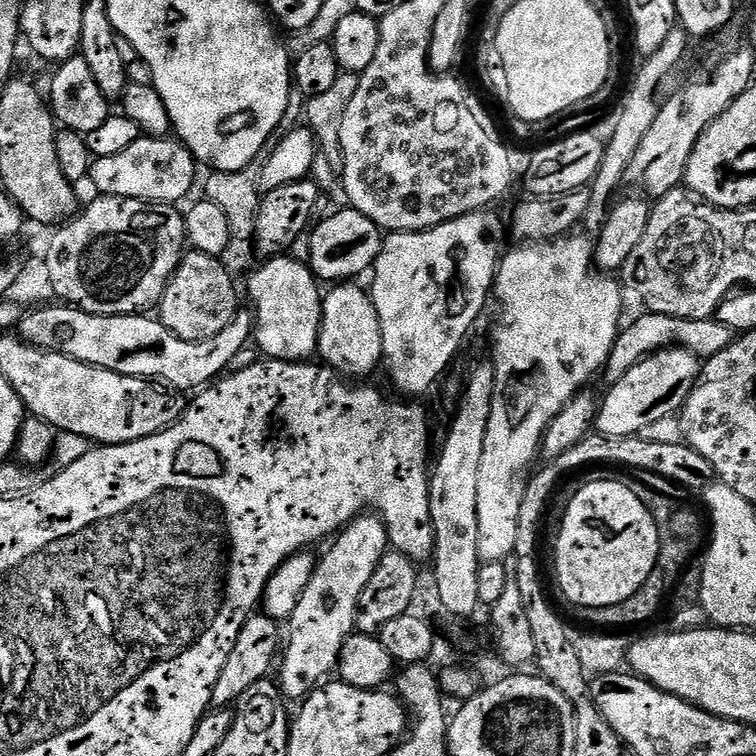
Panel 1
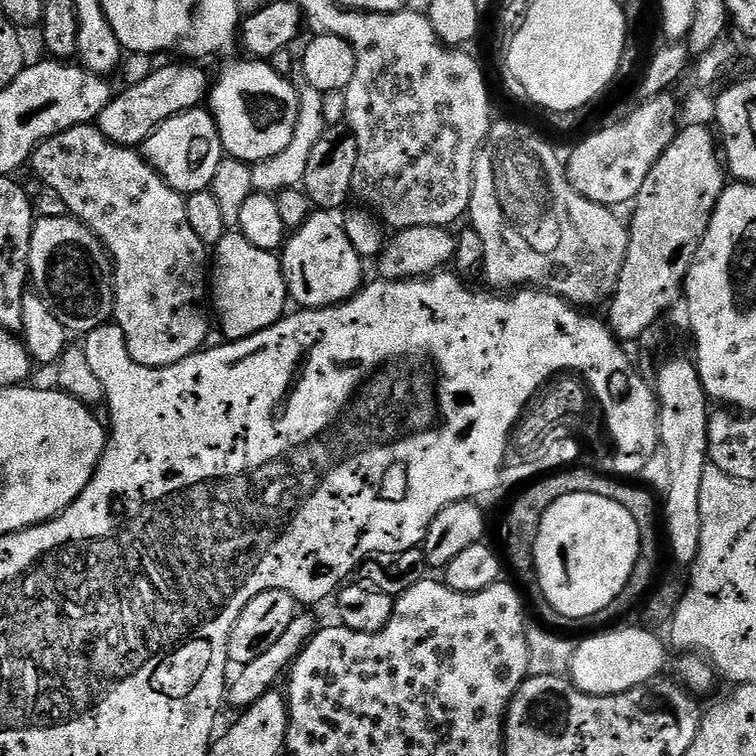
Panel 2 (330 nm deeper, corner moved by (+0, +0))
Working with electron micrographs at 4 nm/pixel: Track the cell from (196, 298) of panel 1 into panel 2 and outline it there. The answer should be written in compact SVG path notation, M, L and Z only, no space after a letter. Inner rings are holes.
M79 124L77 128L71 128L65 132L57 132L56 135L37 144L32 151L30 168L36 171L36 176L52 188L52 192L65 204L67 211L76 219L81 220L104 245L114 265L114 287L116 290L116 306L114 309L114 323L120 327L126 338L126 350L130 350L130 358L138 362L138 366L147 368L165 368L174 366L174 362L182 362L182 358L190 358L195 352L201 351L209 343L208 320L210 324L210 248L194 234L190 226L190 218L186 218L186 199L181 193L175 192L155 170L149 166L148 161L135 147L116 144L107 140L100 133L99 127L92 124Z

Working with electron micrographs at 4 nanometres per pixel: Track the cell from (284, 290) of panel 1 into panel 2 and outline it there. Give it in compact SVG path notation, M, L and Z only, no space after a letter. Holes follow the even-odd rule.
M239 230L225 231L222 239L215 244L210 256L210 308L214 313L215 323L217 320L221 330L224 331L223 339L231 342L250 338L274 326L284 319L286 315L284 307L289 307L289 304L288 287L284 281L284 271L280 265L279 255L254 246L254 242L250 242Z

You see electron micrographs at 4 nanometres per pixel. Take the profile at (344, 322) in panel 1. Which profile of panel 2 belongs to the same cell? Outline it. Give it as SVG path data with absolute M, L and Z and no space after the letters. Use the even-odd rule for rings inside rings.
M332 210L313 211L312 215L306 218L306 222L302 222L302 226L295 229L285 239L279 258L291 303L304 310L309 308L335 308L336 305L352 299L366 283L366 277L364 277L365 257L360 256L358 250L354 250L350 238L346 238L346 230L341 217Z

